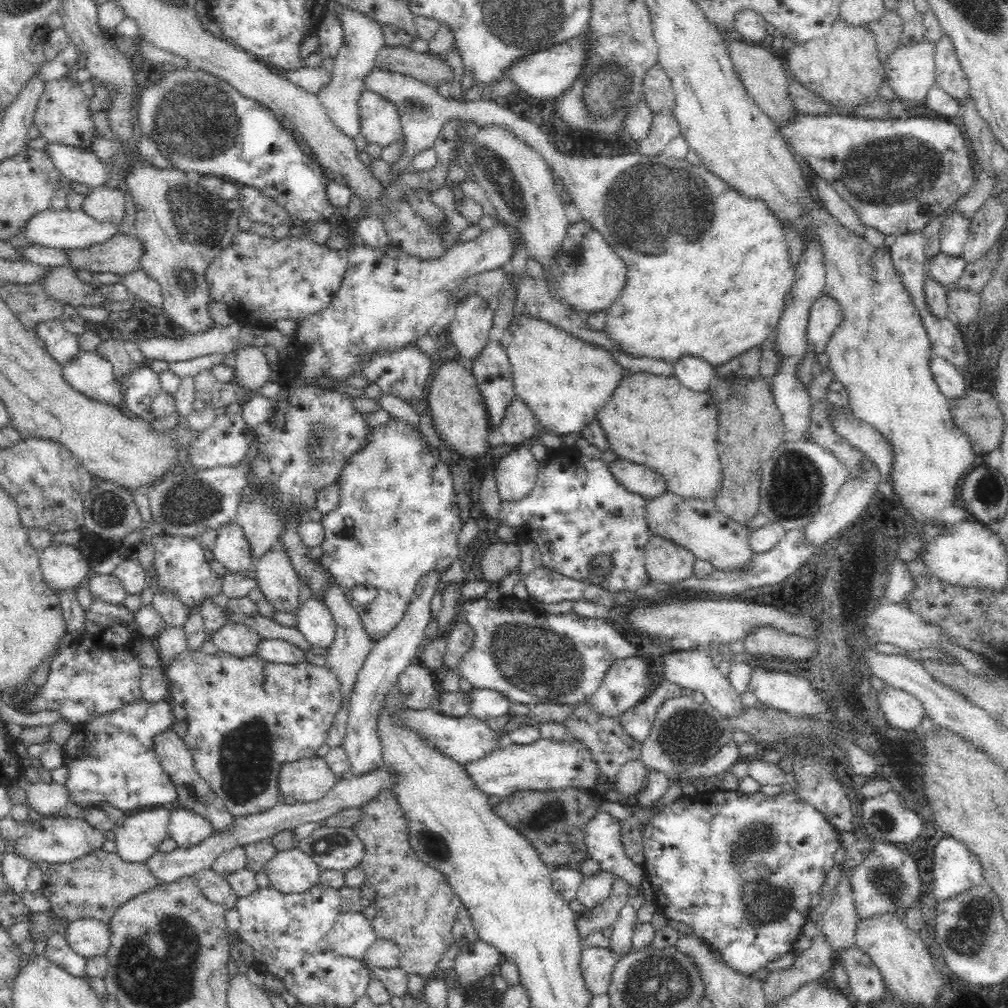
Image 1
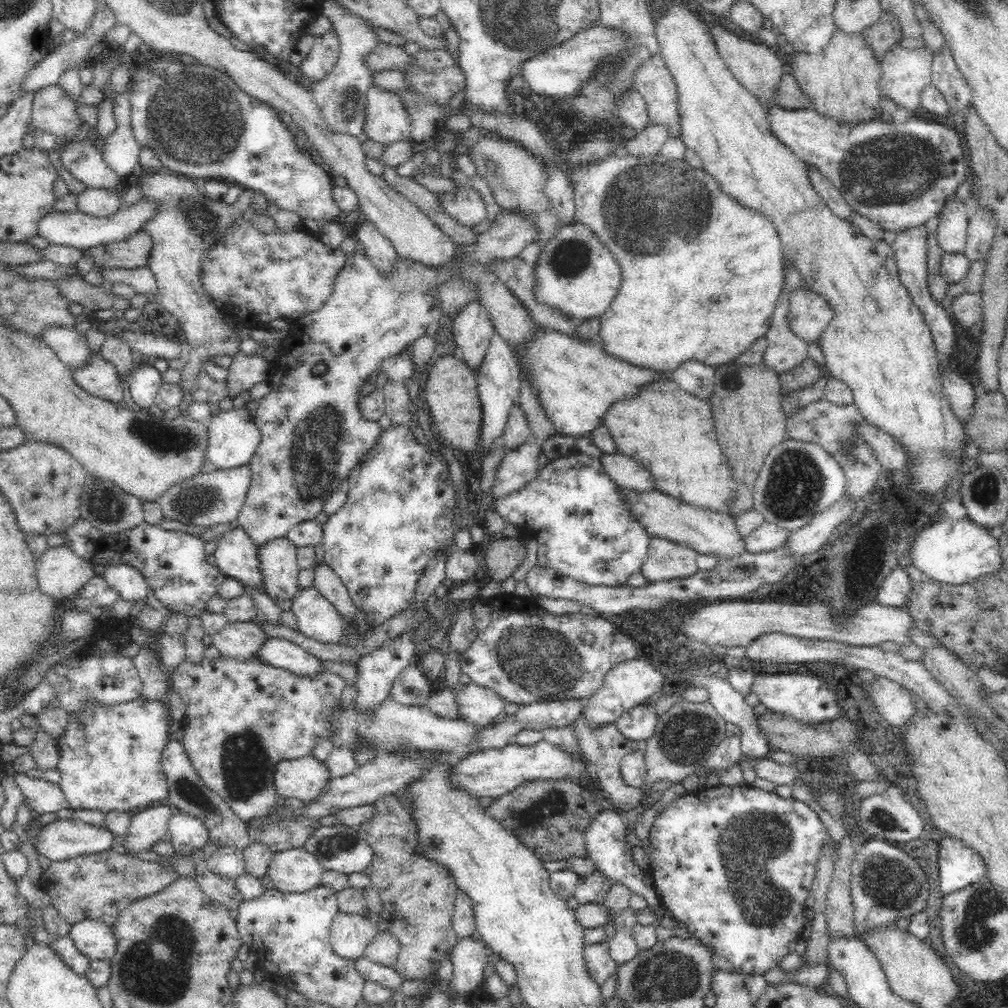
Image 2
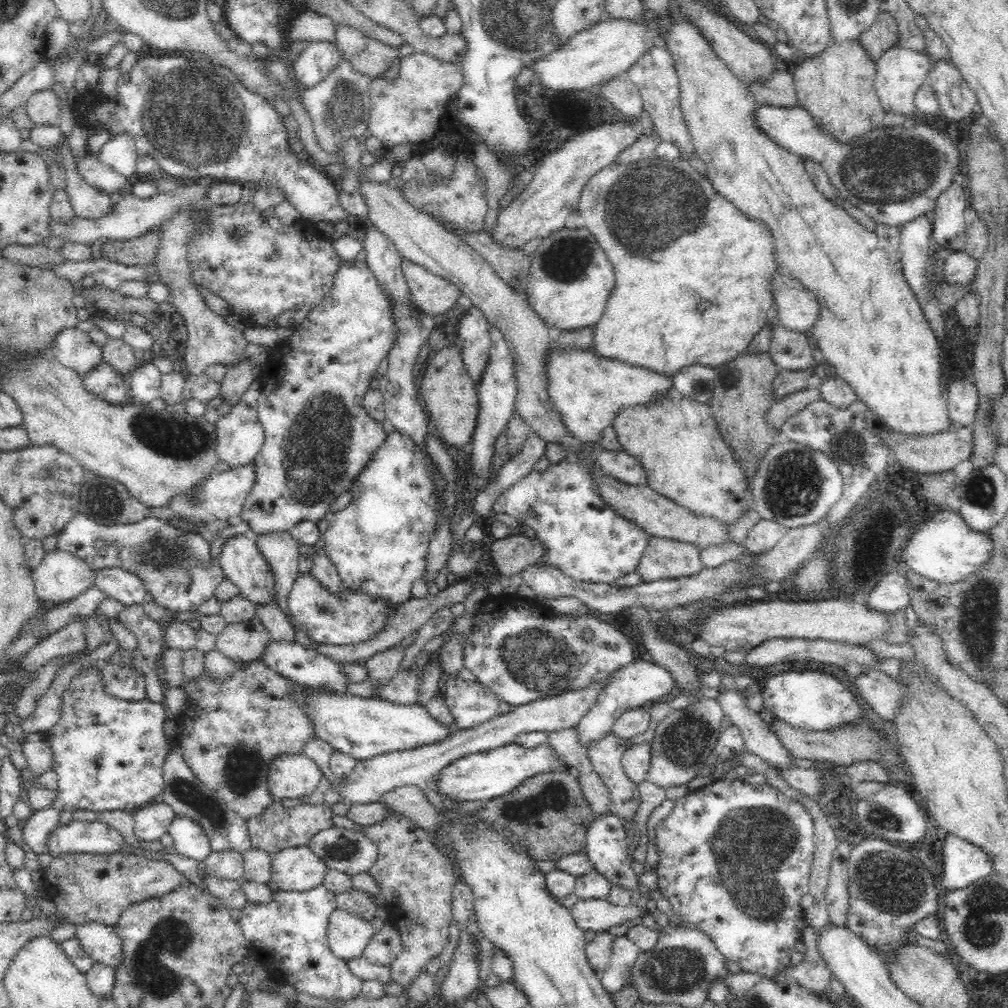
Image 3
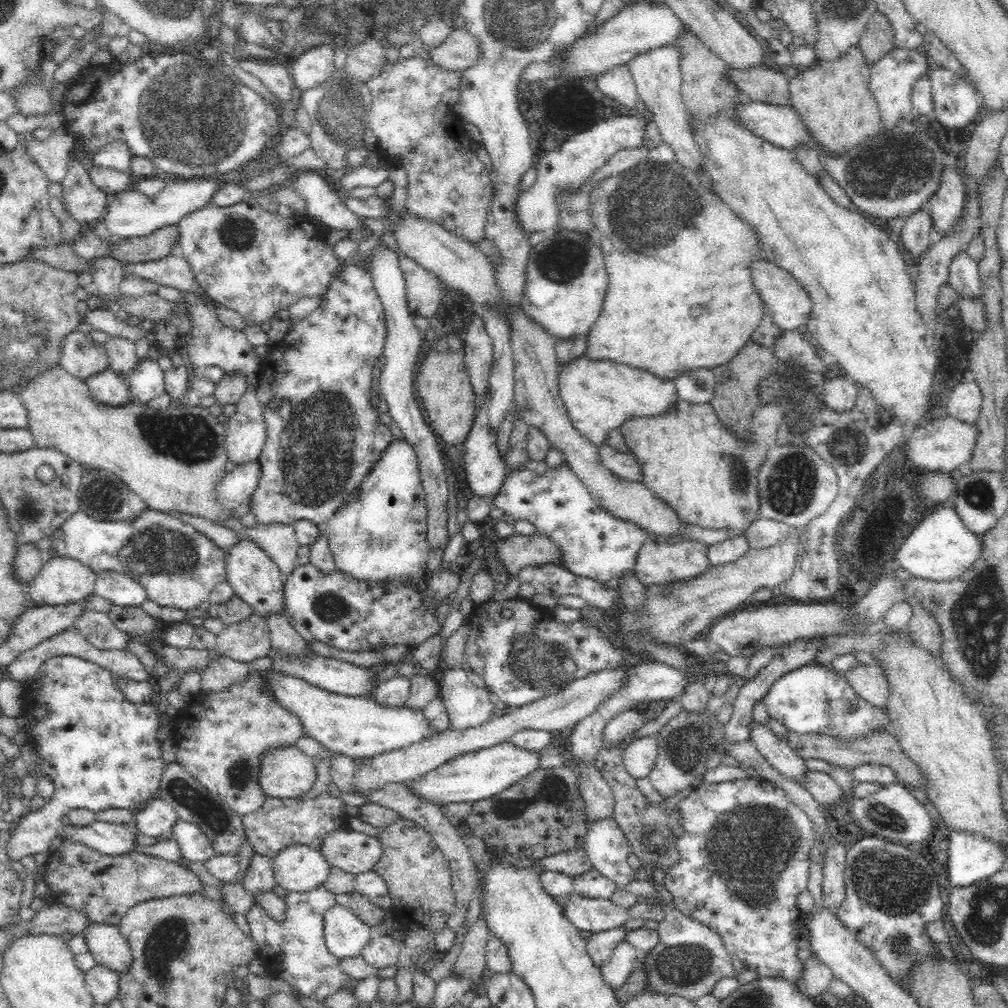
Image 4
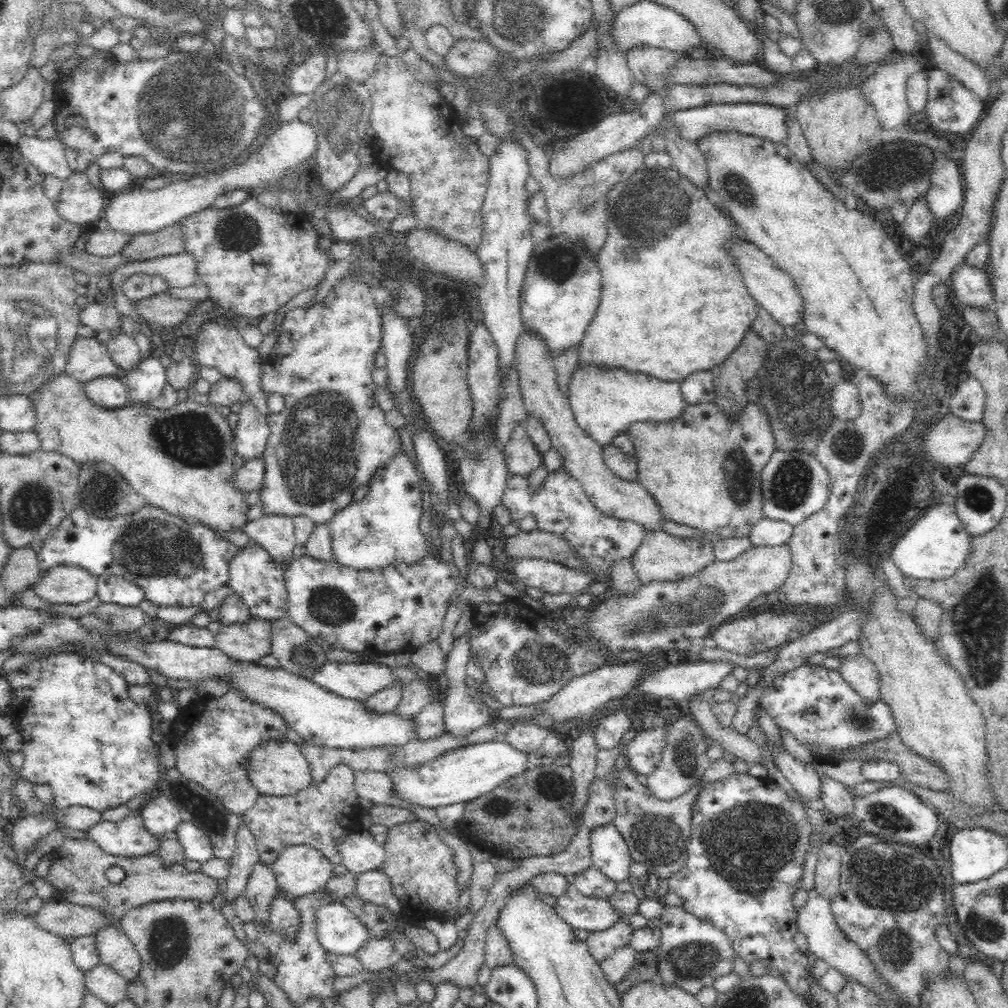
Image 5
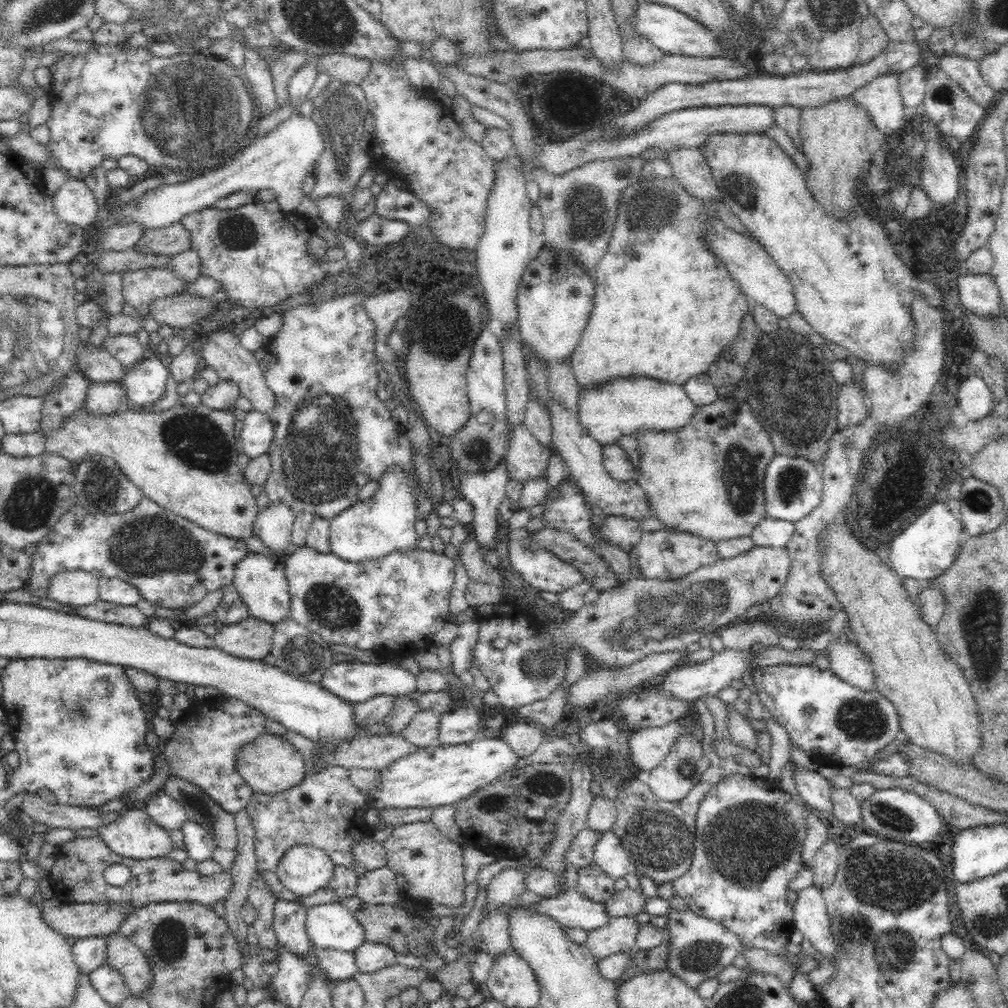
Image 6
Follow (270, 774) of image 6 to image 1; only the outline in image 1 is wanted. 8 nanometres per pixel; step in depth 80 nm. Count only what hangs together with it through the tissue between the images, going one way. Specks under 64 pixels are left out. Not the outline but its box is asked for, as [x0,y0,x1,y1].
[278,756,338,803]

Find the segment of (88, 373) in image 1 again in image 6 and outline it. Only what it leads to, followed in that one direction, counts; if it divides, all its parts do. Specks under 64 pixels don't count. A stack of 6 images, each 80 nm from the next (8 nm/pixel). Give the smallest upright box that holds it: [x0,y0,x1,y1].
[85,382,128,415]

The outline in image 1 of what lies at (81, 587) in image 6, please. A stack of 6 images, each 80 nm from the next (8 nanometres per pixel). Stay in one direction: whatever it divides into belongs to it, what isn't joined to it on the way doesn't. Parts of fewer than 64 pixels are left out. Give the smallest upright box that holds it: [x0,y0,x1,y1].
[39,542,92,593]

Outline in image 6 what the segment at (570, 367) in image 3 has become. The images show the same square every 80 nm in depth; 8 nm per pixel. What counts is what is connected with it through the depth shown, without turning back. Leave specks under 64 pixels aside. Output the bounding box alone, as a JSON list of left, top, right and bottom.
[576,376,697,445]

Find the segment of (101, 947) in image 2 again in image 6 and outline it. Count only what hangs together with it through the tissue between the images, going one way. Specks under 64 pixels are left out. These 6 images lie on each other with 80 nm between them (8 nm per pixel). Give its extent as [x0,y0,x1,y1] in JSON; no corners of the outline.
[102,932,152,997]

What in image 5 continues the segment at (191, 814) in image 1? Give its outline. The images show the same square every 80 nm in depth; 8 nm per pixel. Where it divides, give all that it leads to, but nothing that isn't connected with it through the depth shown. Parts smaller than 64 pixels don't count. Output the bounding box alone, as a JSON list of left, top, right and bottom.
[174,821,214,863]

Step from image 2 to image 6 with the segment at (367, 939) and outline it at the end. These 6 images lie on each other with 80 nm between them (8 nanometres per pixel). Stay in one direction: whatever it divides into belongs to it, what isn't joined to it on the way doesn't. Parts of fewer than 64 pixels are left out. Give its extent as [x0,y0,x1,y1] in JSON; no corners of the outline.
[305,904,366,953]

